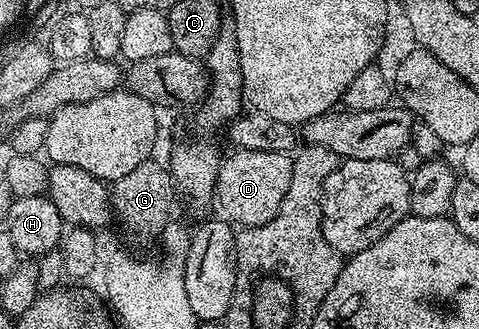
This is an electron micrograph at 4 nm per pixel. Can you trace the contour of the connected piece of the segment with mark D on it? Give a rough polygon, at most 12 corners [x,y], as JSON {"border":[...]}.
{"border":[[232,150],[220,162],[215,199],[233,225],[278,214],[292,156]]}

